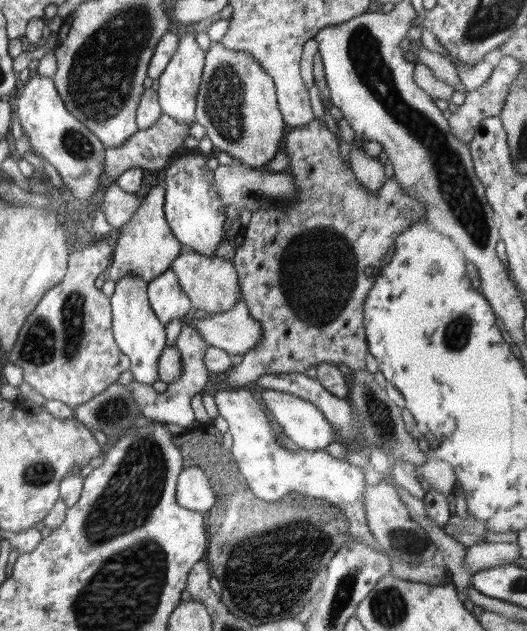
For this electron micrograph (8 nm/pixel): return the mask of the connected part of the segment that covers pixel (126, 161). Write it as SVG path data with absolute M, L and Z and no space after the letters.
M162 113L155 125L148 129L138 130L133 137L126 141L125 145L105 149L105 177L116 181L119 175L130 168L138 167L150 171L160 171L167 168L170 160L185 150L183 142L190 136L190 127L186 126L185 123L174 122L169 116L166 116L166 113Z

